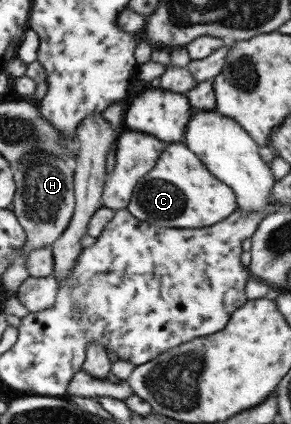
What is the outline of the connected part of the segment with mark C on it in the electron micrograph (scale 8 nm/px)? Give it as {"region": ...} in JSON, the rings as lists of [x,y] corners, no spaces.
{"region":[[[185,144],[166,145],[157,164],[136,185],[127,206],[136,218],[159,227],[199,229],[212,226],[236,211],[236,194],[215,178]]]}

